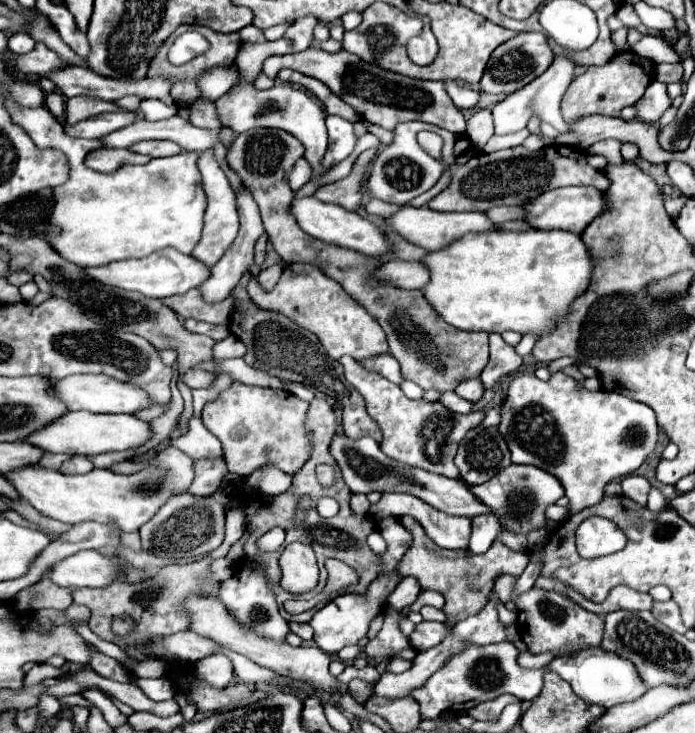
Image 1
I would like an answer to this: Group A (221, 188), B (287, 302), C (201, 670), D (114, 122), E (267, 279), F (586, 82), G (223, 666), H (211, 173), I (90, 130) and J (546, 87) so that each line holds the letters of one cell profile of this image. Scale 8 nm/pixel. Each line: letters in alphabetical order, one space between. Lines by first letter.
A H
B
C G
D I
E
F
J

